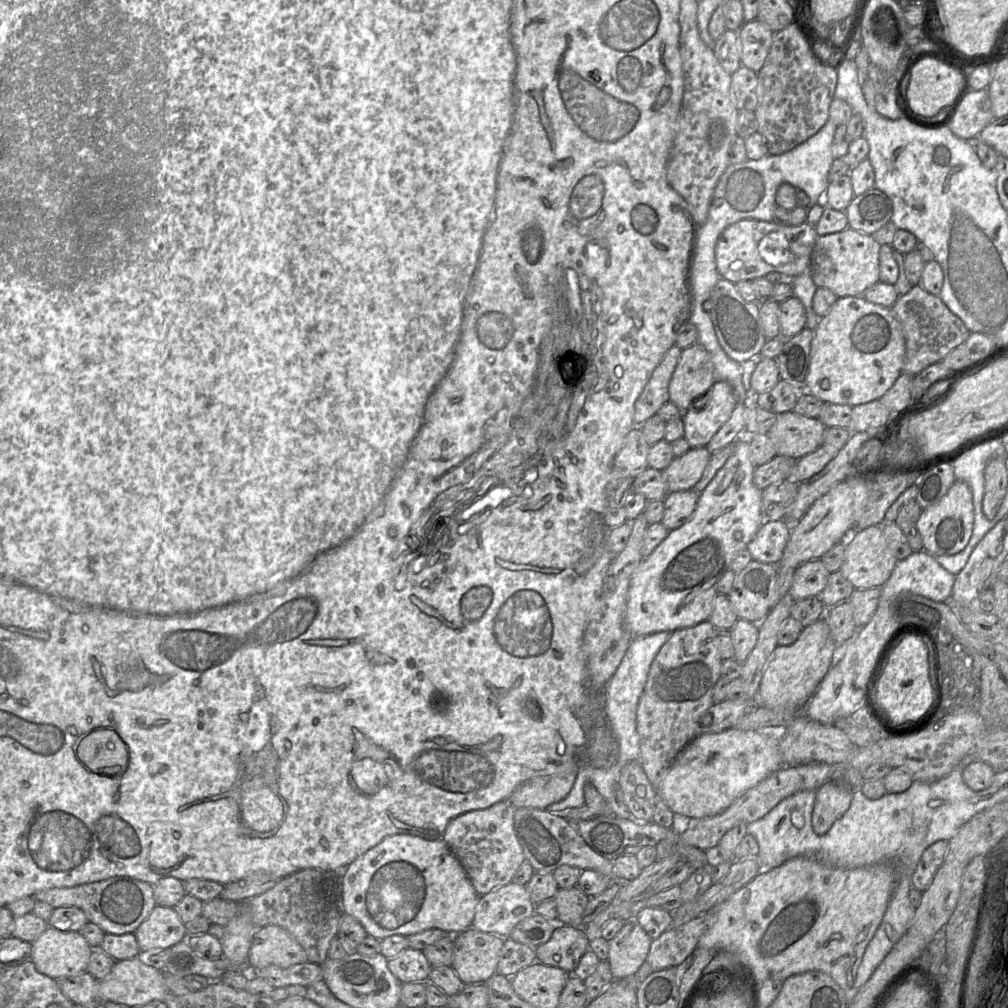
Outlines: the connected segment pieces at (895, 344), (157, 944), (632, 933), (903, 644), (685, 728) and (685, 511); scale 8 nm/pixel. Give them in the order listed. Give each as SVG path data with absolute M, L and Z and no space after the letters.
M863 296L840 297L835 301L830 310L823 317L819 318L814 329L814 336L811 344L810 365L805 379L805 388L807 392L816 396L824 403L834 403L854 407L873 400L878 400L893 386L903 372L904 357L905 338L903 327L891 308L869 302Z
M157 904L134 934L142 952L170 948L187 939L186 924L176 910Z
M636 919L625 922L609 941L608 963L614 979L633 975L645 961L653 939Z
M908 635L900 642L879 679L876 697L893 723L921 720L931 711L937 702L938 690L931 677L930 655L924 640Z
M709 620L675 630L655 656L639 699L636 726L640 740L640 762L655 789L677 755L698 735L699 719L714 704L713 689L721 675L722 657L716 646L715 627Z
M694 489L668 492L664 498L664 515L661 523L674 530L686 523L693 515L699 493Z

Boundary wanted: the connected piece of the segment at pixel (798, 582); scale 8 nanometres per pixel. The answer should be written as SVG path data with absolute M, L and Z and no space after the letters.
M821 559L805 562L795 569L788 594L794 601L819 597L829 574Z

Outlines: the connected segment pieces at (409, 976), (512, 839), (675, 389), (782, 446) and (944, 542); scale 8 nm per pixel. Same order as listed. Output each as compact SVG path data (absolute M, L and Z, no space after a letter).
M408 947L388 960L388 968L400 982L406 983L429 980L432 966L423 950Z
M503 800L484 809L476 809L454 818L441 837L459 860L479 896L510 883L525 861L514 827L516 808Z
M695 343L682 349L681 357L669 384L669 401L682 411L695 407L695 398L709 392L716 372L709 352Z
M789 411L777 414L767 435L777 455L798 460L823 444L826 428L819 418L809 418Z
M956 480L937 503L923 509L917 521L924 545L924 550L934 557L954 555L962 551L968 544L974 524L973 496L969 485Z

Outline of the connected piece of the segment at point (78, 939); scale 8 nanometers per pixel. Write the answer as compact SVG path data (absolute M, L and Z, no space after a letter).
M49 926L33 943L31 961L38 972L53 979L74 976L86 971L93 948L78 931L61 931Z

